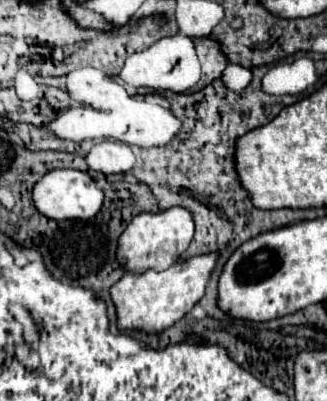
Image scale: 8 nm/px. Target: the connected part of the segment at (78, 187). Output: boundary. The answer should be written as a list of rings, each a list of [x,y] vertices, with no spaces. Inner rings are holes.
[[[54,169],[48,171],[36,185],[32,191],[32,199],[36,209],[46,215],[48,219],[92,219],[92,215],[96,215],[102,207],[104,201],[104,191],[98,189],[96,181],[76,169]]]

